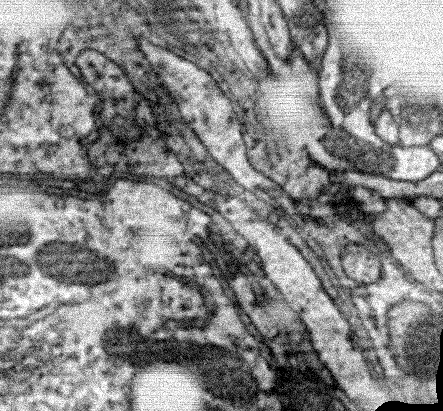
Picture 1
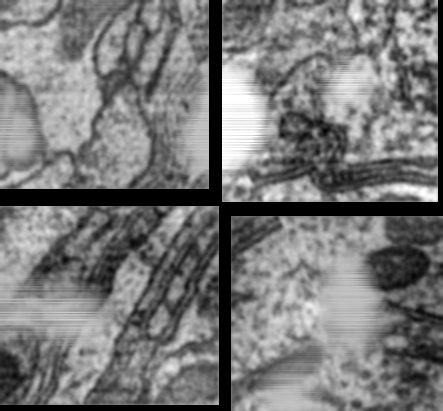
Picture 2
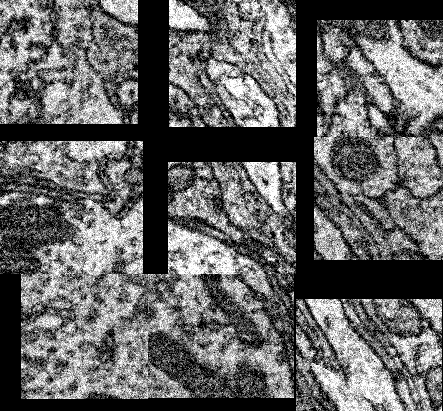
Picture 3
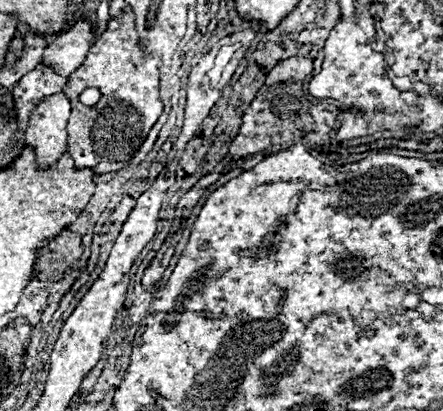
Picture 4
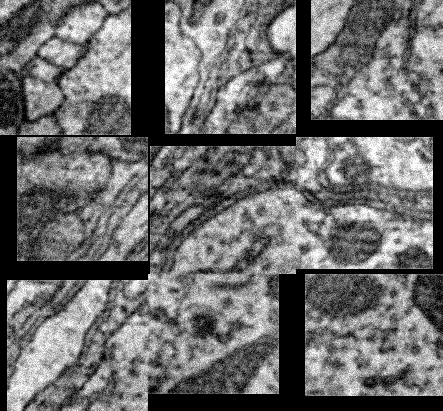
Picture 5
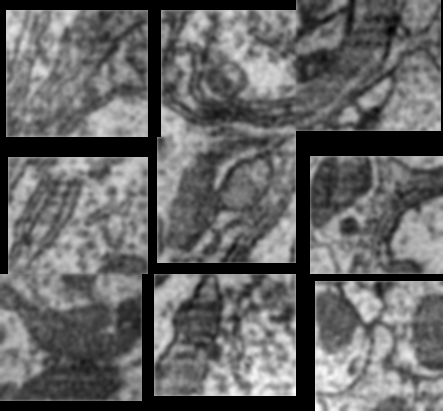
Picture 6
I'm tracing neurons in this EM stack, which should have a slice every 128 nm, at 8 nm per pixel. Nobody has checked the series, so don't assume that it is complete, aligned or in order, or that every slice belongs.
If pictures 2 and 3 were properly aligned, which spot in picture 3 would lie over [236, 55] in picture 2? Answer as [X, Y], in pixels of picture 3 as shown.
[235, 71]

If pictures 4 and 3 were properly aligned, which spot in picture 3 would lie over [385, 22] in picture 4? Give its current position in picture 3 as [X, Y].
[44, 63]

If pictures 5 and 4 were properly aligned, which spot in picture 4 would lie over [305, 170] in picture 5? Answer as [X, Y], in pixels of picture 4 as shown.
[315, 135]

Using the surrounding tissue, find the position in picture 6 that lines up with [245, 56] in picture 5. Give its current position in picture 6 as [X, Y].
[377, 262]

